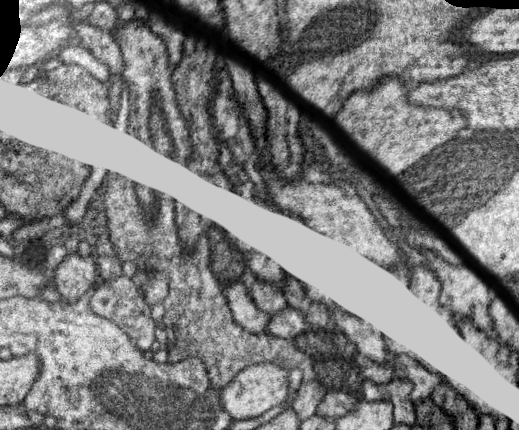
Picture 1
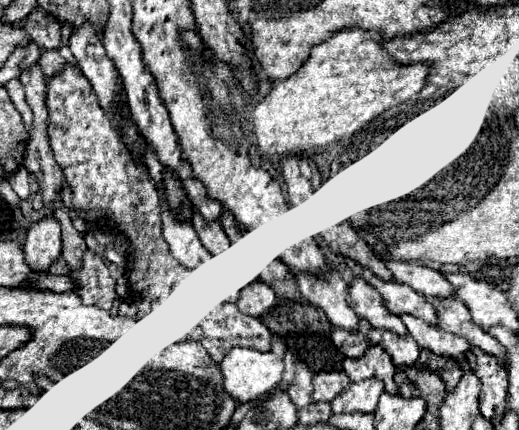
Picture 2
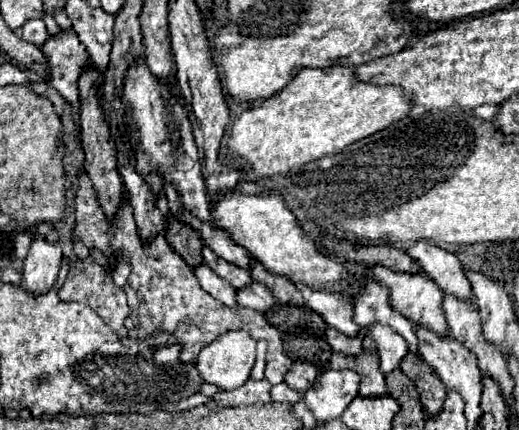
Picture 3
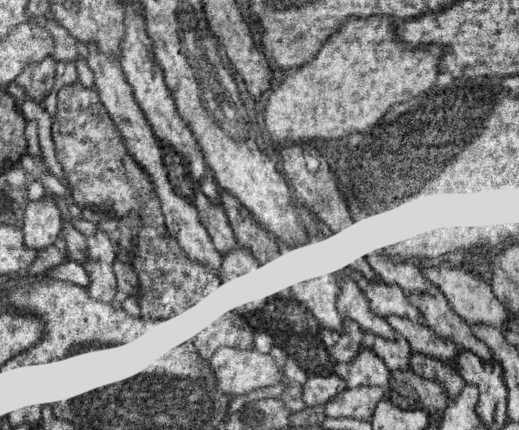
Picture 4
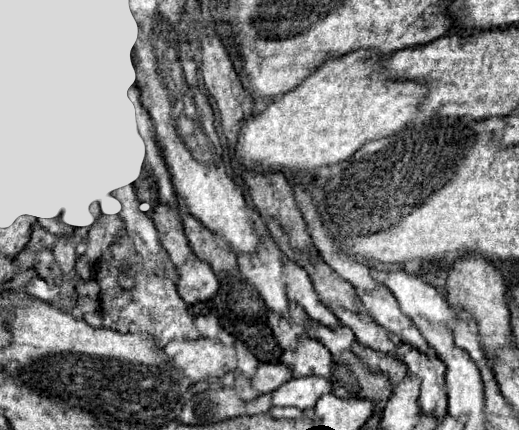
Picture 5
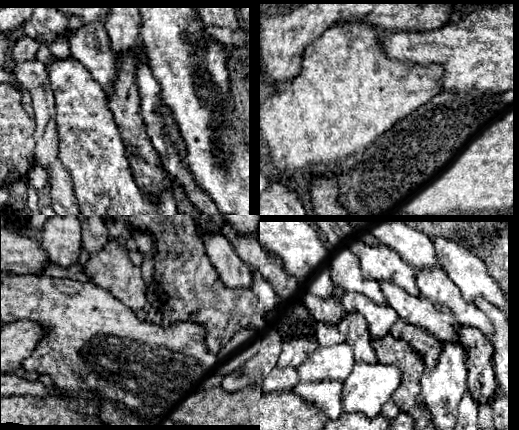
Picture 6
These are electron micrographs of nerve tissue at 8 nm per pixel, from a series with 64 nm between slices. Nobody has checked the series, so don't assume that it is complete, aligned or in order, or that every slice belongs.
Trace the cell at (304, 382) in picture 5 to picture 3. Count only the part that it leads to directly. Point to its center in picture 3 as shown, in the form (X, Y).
(328, 398)

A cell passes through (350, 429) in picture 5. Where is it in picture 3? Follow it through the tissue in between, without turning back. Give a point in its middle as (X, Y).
(373, 417)

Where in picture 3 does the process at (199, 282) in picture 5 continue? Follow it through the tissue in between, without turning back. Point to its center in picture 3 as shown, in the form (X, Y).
(256, 297)

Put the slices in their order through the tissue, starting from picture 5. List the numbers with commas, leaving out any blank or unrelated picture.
5, 4, 2, 6, 1, 3

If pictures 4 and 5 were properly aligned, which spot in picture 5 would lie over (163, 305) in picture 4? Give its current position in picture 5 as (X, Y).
(123, 318)

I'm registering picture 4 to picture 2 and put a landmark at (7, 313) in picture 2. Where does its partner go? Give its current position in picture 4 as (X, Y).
(6, 303)

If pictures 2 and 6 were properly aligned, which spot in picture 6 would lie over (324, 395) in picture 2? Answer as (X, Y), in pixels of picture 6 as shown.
(294, 358)

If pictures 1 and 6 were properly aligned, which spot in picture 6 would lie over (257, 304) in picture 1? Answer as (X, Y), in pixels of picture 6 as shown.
(245, 267)

